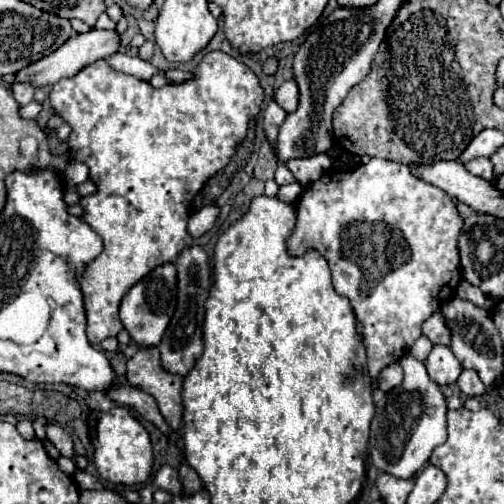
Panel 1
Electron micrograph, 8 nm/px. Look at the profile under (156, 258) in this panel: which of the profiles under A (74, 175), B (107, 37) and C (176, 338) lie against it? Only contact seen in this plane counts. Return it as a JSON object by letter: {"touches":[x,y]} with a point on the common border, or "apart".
{"A":{"touches":[85,164]},"B":{"touches":[77,73]},"C":{"touches":[181,251]}}

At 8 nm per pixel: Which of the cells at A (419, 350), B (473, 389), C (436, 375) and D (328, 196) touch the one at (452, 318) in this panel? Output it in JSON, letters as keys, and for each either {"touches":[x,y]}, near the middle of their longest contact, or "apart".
{"A":"apart","B":{"touches":[478,375]},"C":{"touches":[456,357]},"D":{"touches":[446,300]}}

